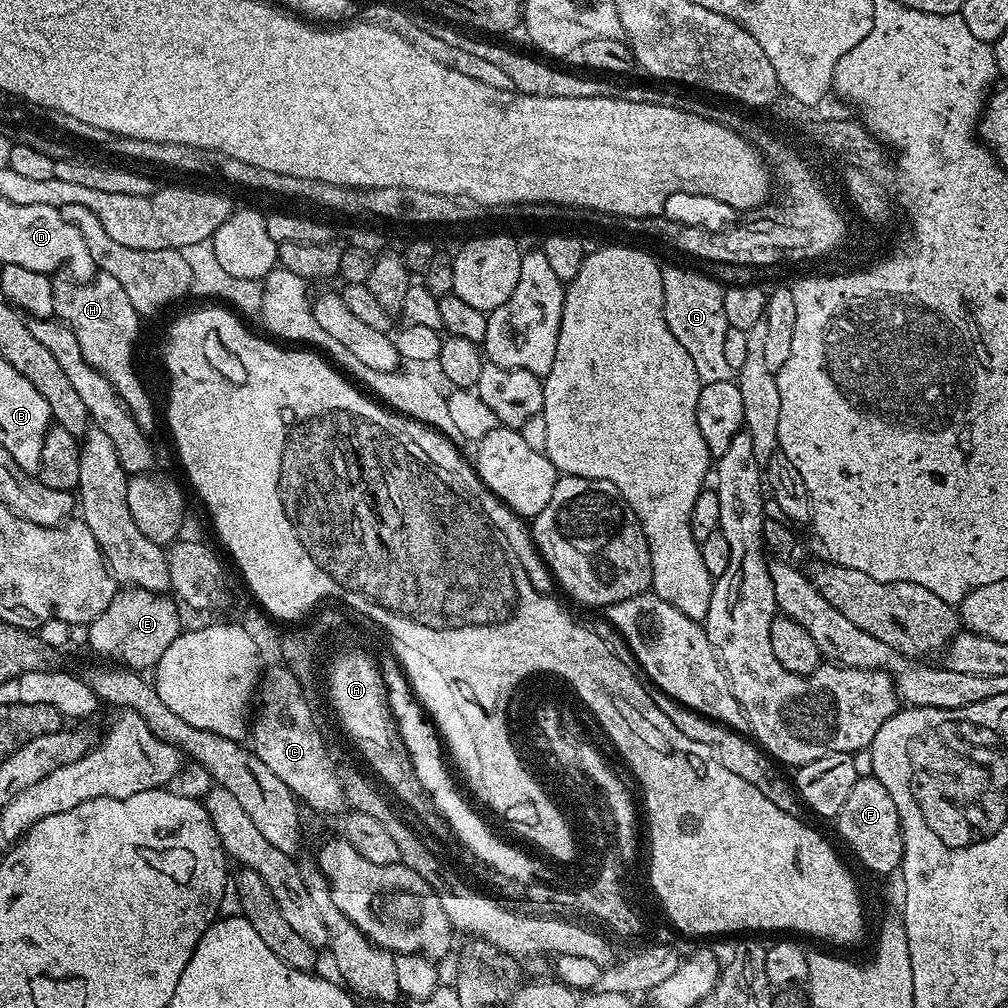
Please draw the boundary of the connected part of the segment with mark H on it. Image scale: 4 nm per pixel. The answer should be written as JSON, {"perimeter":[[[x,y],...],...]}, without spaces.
{"perimeter":[[[97,271],[96,275],[87,282],[65,278],[57,279],[52,285],[54,290],[54,310],[55,319],[66,325],[78,338],[78,350],[82,350],[82,358],[98,372],[105,376],[114,386],[114,390],[126,402],[126,406],[132,412],[132,417],[138,422],[138,426],[145,430],[152,430],[156,424],[156,412],[152,409],[152,396],[144,389],[144,384],[140,381],[140,376],[136,373],[136,339],[140,336],[140,324],[142,317],[130,306],[130,297],[126,295],[126,290],[112,275],[102,271]]]}

